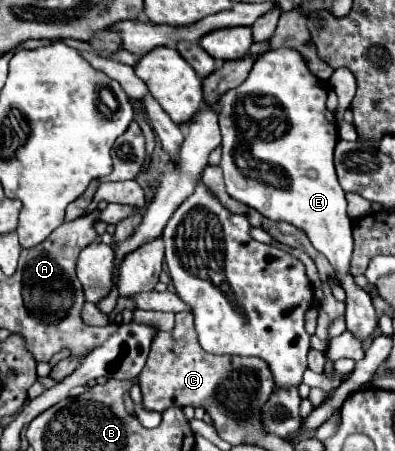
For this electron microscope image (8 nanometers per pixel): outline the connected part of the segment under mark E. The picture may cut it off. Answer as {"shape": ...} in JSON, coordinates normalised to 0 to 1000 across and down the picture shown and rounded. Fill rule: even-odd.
{"shape":[[[747,106],[686,111],[651,124],[625,177],[570,204],[549,226],[554,284],[565,302],[565,350],[559,377],[570,390],[570,412],[585,439],[646,461],[681,488],[716,488],[777,519],[787,541],[828,568],[838,581],[848,612],[873,643],[873,714],[878,732],[909,754],[924,758],[954,732],[954,692],[944,683],[944,665],[934,647],[899,630],[889,599],[889,563],[894,563],[894,488],[878,475],[873,426],[853,399],[843,368],[843,328],[853,319],[853,266],[848,253],[828,244],[828,195],[818,182],[782,155],[767,120]]]}

